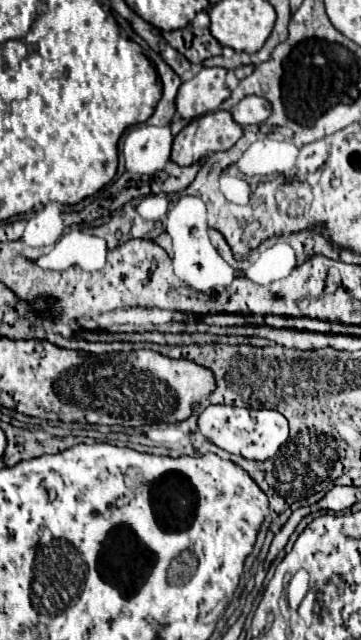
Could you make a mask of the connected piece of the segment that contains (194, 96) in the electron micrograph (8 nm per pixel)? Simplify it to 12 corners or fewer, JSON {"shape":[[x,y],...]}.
{"shape":[[203,67],[183,81],[177,113],[191,121],[217,111],[231,95],[227,71]]}

